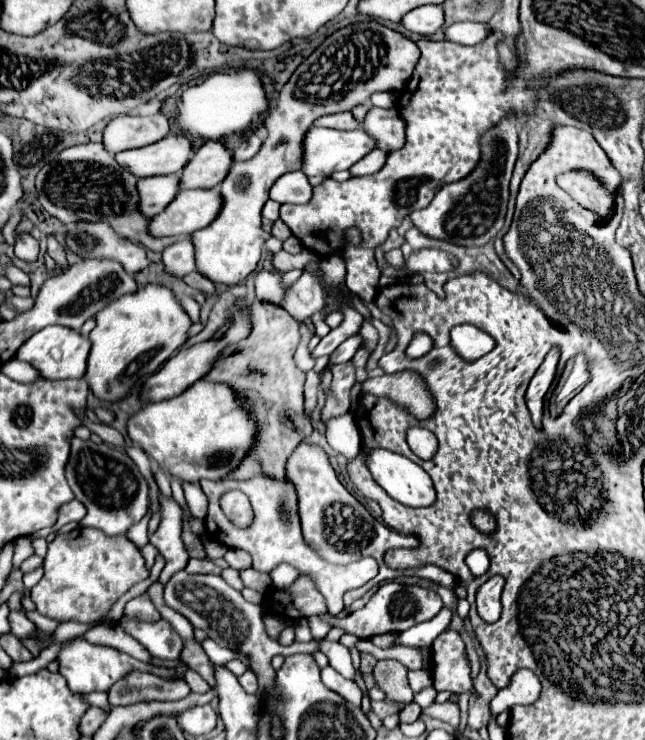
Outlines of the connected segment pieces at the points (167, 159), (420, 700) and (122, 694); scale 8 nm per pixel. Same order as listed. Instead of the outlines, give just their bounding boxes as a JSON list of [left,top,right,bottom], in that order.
[[116,134,190,178],[414,686,437,708],[108,672,190,706]]

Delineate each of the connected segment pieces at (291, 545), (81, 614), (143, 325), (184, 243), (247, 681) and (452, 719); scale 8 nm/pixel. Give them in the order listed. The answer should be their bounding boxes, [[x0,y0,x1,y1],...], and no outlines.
[[200,476,378,616],[30,528,150,626],[86,284,192,400],[162,238,196,278],[240,670,258,694],[426,700,460,724]]

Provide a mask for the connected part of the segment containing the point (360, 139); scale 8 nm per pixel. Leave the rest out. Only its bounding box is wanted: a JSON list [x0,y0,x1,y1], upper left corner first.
[302,126,374,178]

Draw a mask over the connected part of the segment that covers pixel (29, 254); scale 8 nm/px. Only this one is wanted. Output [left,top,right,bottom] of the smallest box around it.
[14,232,38,262]

